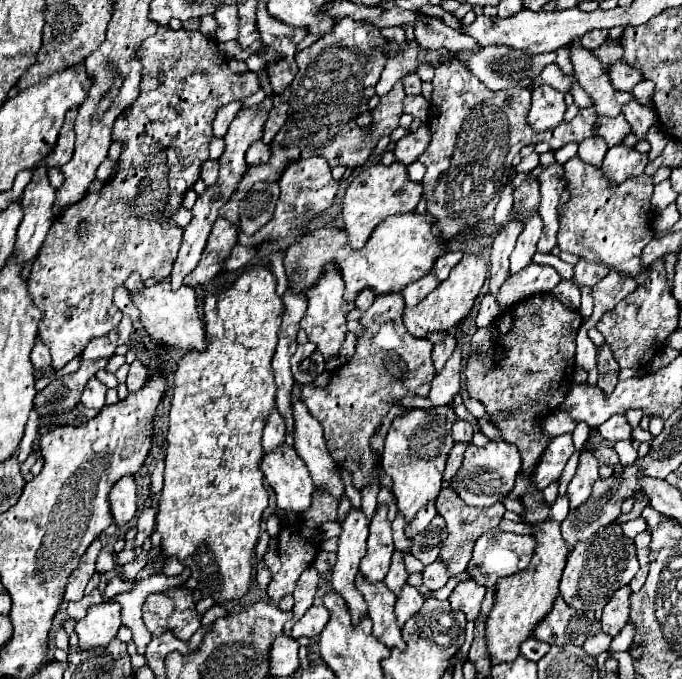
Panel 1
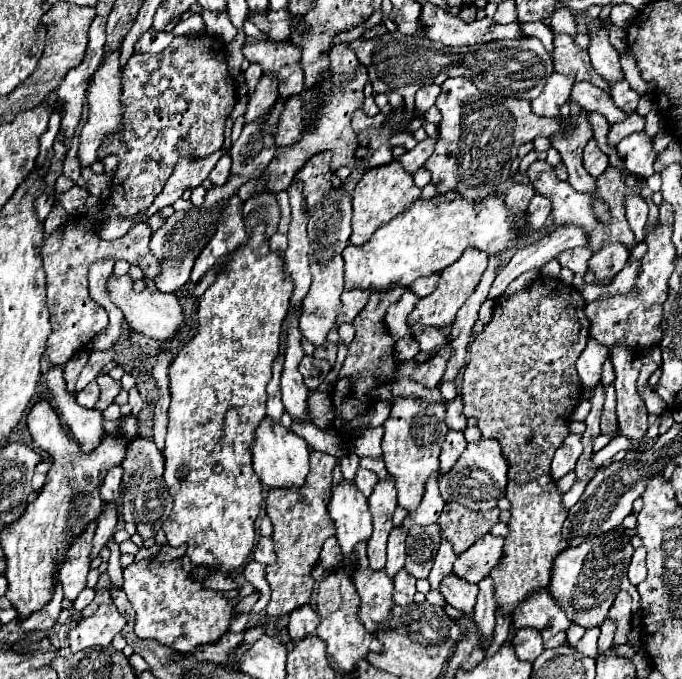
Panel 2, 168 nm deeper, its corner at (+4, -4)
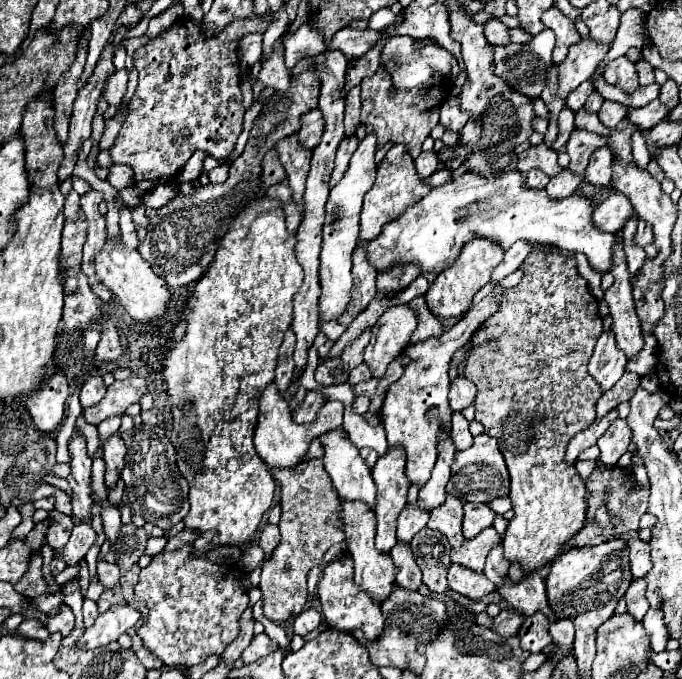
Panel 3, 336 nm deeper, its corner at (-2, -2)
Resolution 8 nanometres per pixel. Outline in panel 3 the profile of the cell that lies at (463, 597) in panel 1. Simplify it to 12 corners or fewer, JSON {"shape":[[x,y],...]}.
{"shape":[[460,564],[450,566],[454,592],[480,600],[494,590],[482,572]]}

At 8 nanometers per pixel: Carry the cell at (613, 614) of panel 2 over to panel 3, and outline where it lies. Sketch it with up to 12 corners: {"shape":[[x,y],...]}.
{"shape":[[632,580],[626,590],[628,612],[642,620],[650,604],[646,580]]}

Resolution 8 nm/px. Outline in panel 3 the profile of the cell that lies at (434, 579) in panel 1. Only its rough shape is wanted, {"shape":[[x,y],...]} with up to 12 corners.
{"shape":[[454,494],[432,510],[428,526],[460,546],[464,502]]}

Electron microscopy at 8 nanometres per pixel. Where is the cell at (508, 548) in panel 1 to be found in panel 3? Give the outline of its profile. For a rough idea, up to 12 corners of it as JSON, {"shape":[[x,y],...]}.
{"shape":[[492,526],[452,550],[452,562],[482,572],[500,534]]}

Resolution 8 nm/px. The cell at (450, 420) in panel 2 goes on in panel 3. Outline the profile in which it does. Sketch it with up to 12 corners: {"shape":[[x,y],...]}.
{"shape":[[464,374],[450,382],[450,406],[460,412],[474,402],[476,386]]}

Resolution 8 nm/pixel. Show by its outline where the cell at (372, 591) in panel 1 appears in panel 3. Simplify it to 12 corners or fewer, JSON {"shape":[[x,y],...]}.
{"shape":[[340,500],[354,582],[384,600],[396,582],[390,554],[374,546],[376,516]]}

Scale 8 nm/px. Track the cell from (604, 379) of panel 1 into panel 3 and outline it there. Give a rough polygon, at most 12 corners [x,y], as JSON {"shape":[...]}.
{"shape":[[618,418],[600,438],[600,462],[614,466],[632,436]]}

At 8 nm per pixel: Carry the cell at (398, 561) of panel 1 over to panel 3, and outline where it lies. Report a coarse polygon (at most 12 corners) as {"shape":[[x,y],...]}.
{"shape":[[406,504],[398,516],[398,540],[410,542],[428,524],[430,512]]}

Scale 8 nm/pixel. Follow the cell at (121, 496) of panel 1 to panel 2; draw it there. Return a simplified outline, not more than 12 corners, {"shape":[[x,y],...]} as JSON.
{"shape":[[112,468],[102,482],[104,504],[118,504],[122,468]]}

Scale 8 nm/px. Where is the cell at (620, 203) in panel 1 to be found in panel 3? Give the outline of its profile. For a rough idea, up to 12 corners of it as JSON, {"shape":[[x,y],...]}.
{"shape":[[546,144],[530,146],[518,156],[520,172],[538,168],[556,176],[562,168]]}

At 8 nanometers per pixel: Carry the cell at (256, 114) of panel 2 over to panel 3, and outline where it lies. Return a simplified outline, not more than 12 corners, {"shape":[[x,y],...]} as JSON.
{"shape":[[274,42],[262,58],[258,80],[282,92],[290,86],[290,70],[284,66],[284,44]]}

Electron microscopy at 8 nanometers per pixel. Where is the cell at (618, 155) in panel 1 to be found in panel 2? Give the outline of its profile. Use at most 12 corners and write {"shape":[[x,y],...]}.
{"shape":[[642,132],[618,142],[616,152],[628,172],[654,172],[652,138]]}

